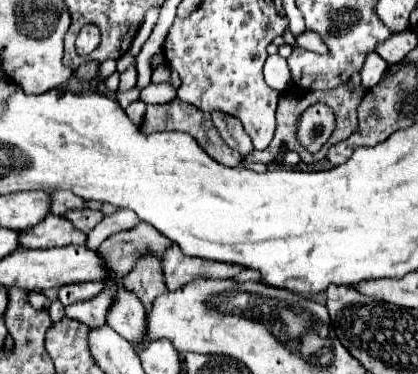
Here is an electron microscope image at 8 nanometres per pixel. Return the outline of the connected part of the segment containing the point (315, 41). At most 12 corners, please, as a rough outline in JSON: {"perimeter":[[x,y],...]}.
{"perimeter":[[307,30],[295,39],[297,45],[322,55],[328,52],[321,37]]}

